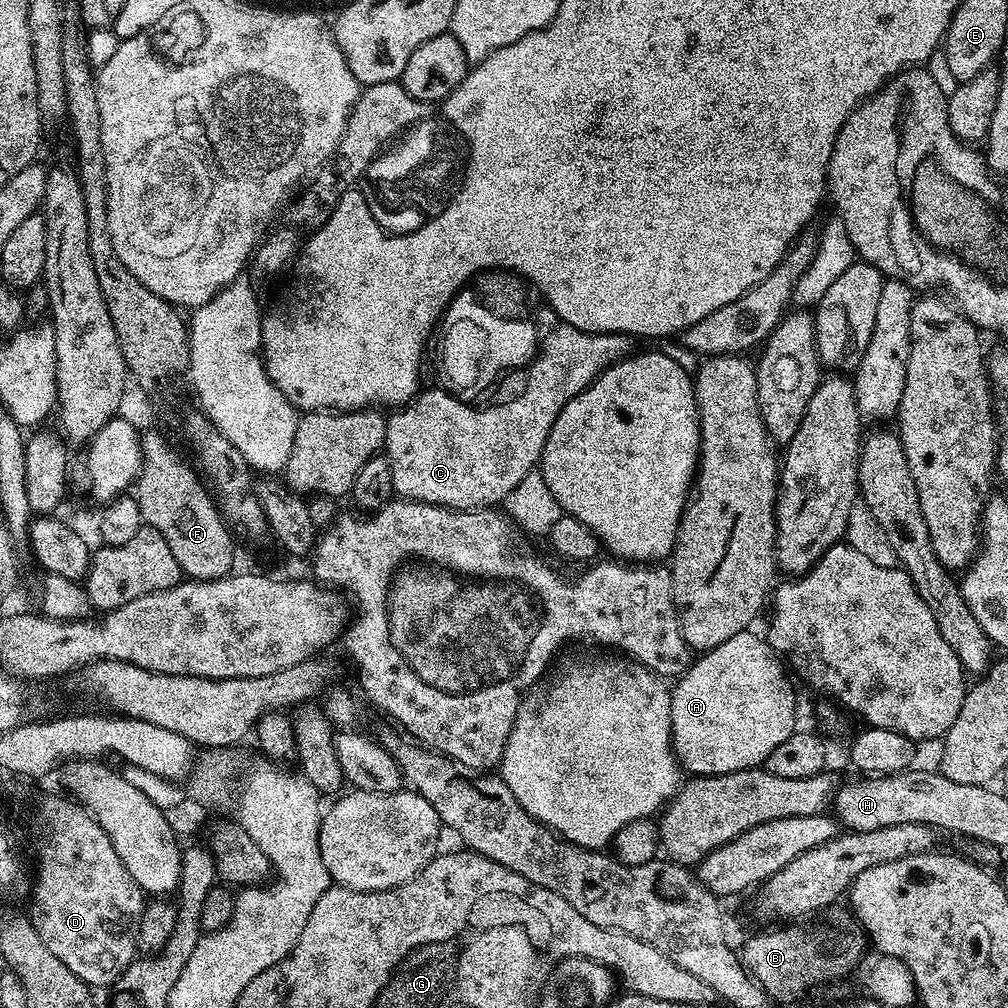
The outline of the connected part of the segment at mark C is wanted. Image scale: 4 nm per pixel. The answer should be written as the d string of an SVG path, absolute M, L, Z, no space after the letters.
M563 322L557 325L545 336L543 333L538 344L539 355L526 372L528 389L521 396L493 408L472 408L476 406L459 400L443 387L425 387L419 395L387 417L388 429L382 452L390 462L392 490L397 497L454 508L458 512L491 508L503 502L518 482L539 465L550 426L554 426L566 402L586 390L586 386L594 383L604 369L625 359L633 351L634 344L633 337L625 336L623 332L583 332Z

